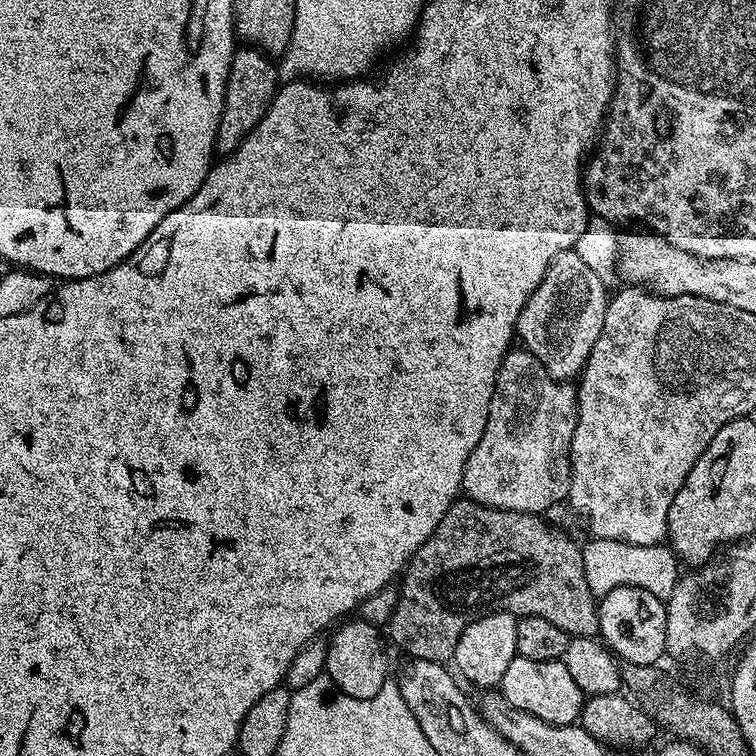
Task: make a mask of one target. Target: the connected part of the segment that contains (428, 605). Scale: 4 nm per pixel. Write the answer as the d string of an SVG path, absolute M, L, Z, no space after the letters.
M467 498L455 500L434 534L412 555L402 573L396 605L386 625L393 642L415 660L432 660L443 665L455 657L462 630L485 612L547 618L569 637L596 636L600 630L600 609L586 582L581 545L544 519L535 512L507 512L486 508Z

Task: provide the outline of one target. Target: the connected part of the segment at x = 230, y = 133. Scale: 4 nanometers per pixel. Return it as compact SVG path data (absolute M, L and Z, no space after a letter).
M251 46L237 47L228 71L228 85L224 91L224 109L216 131L217 153L234 152L236 147L252 133L254 126L258 126L258 122L266 114L273 96L278 91L276 80L278 81L277 65L265 53Z

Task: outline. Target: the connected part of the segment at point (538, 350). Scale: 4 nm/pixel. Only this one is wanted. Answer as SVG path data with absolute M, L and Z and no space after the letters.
M574 250L562 252L549 262L540 284L530 294L516 323L516 336L552 379L561 382L571 381L584 371L584 363L590 358L590 350L594 350L594 342L598 342L602 334L609 299L609 289L600 281L598 274L594 274L594 270L590 270L590 266L586 266L586 262L582 262L582 258L578 258Z

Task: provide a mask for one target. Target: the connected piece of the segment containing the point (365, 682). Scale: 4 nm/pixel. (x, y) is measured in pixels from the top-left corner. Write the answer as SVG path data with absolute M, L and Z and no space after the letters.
M363 618L351 620L345 621L344 626L339 625L333 631L334 636L327 643L325 673L341 695L368 701L374 698L378 691L382 690L382 686L389 681L388 656L379 641L381 631L377 625Z

